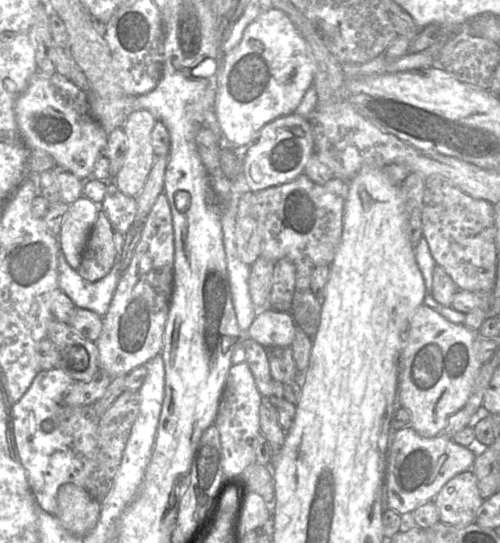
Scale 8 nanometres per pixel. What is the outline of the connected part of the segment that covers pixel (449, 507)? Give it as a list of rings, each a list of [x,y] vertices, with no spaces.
[[[467,470],[450,479],[433,501],[441,523],[465,526],[475,521],[484,499],[480,496],[474,473]]]

